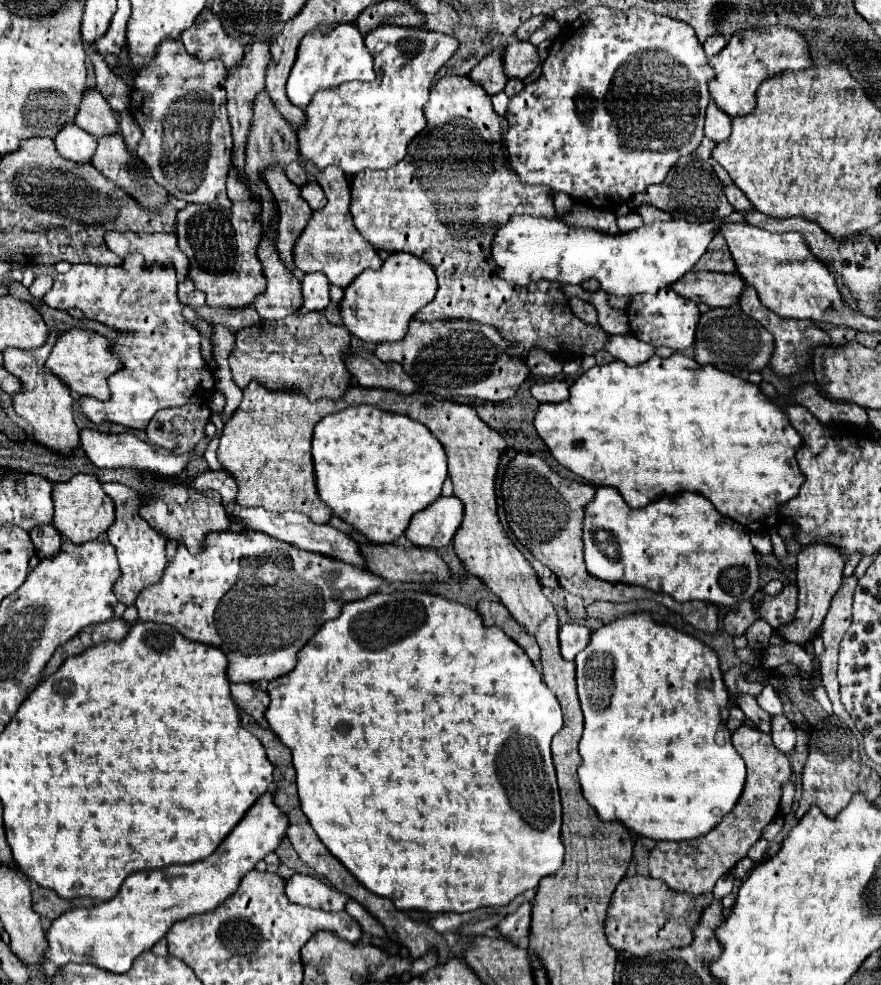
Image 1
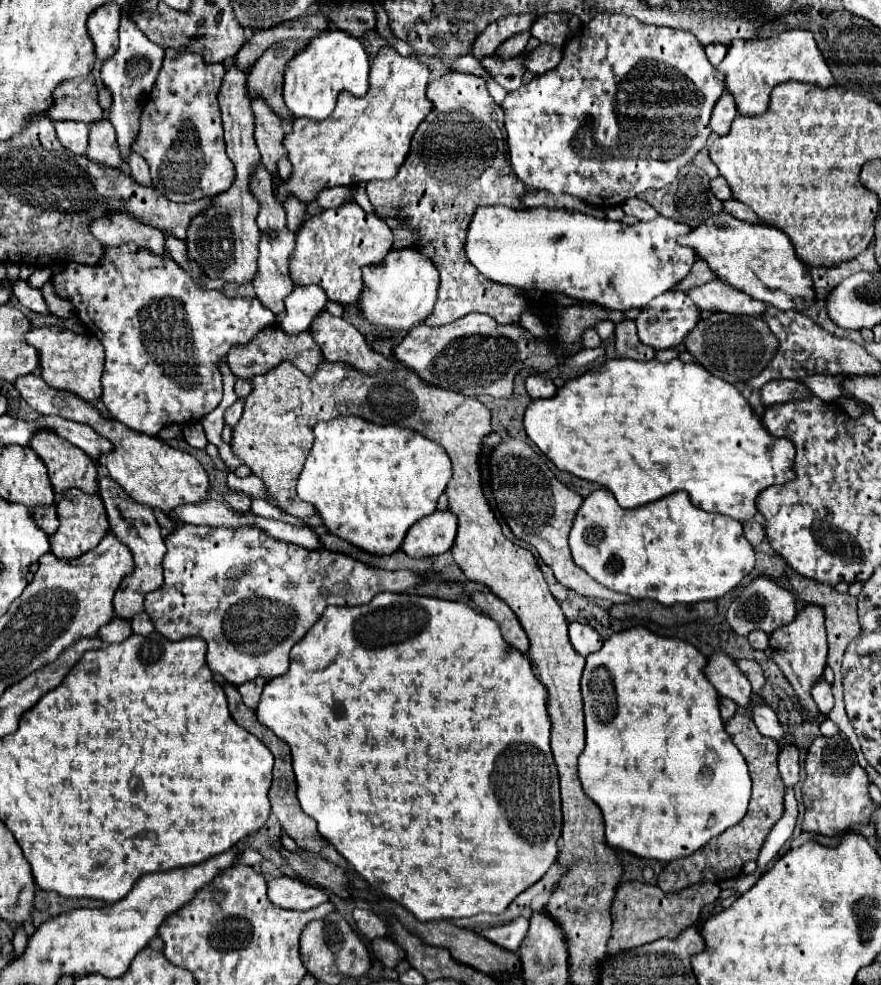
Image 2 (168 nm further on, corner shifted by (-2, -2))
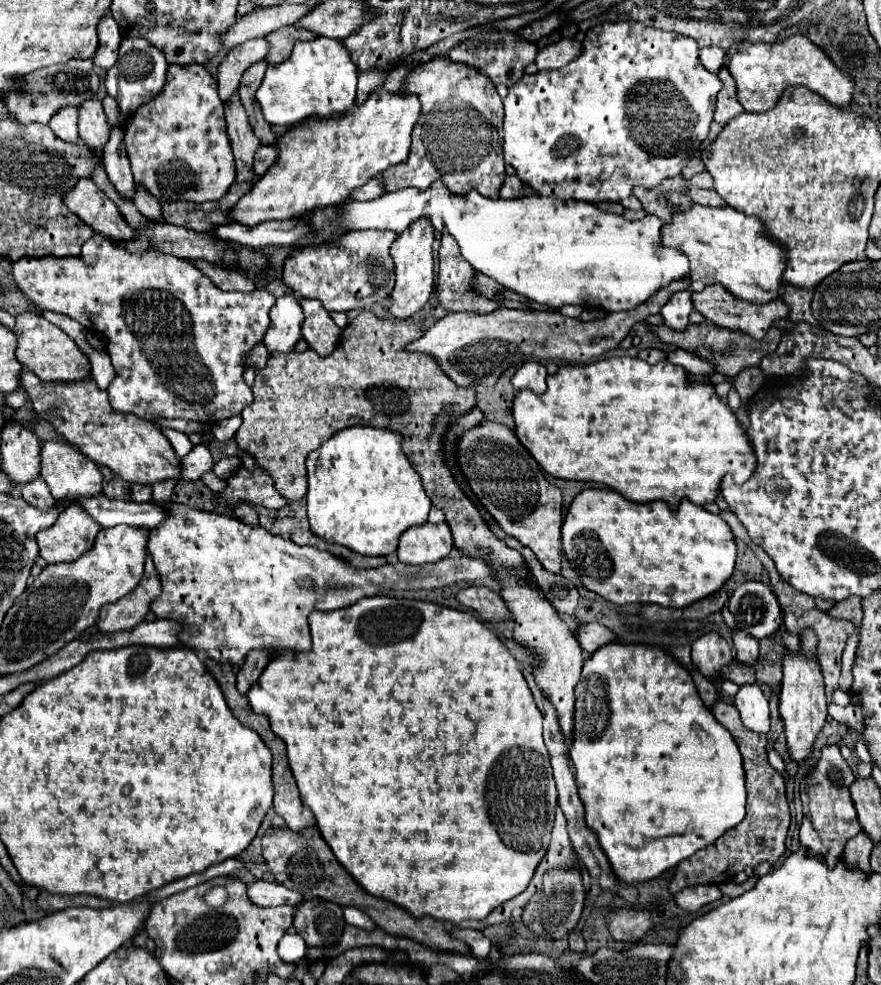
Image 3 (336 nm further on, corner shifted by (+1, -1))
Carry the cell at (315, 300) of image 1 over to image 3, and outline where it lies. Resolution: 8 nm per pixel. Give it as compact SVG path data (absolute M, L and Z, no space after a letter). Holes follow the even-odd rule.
M286 293L276 299L276 305L270 309L270 327L264 335L264 345L268 353L290 353L294 345L302 339L300 323L304 321L304 311L294 293Z

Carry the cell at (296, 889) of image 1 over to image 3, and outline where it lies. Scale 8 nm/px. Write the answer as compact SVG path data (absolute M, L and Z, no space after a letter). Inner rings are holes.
M256 881L248 885L248 897L260 907L300 905L304 901L304 895L290 891L280 883L268 883L268 881Z

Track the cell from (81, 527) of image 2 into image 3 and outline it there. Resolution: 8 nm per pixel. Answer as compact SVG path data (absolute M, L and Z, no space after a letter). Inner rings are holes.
M72 501L58 517L58 521L36 535L40 557L46 563L76 561L94 545L94 537L100 531L96 521L90 521L88 513Z

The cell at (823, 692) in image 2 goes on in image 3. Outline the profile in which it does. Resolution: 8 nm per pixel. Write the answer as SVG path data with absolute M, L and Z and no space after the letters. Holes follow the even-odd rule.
M830 703L828 705L828 715L840 723L846 723L850 725L852 731L862 731L862 709L860 707L854 707L854 705L848 705L848 707L840 707L836 703Z

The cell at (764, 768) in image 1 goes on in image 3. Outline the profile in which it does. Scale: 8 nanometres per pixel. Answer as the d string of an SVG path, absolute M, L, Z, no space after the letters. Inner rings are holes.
M718 701L712 707L714 717L718 719L720 725L724 725L736 745L740 747L740 753L744 757L744 771L746 771L746 791L748 791L748 805L746 805L746 817L740 825L732 827L728 833L718 837L712 845L704 847L702 851L696 851L692 857L682 861L676 867L676 873L672 881L668 883L670 893L678 893L686 887L696 887L696 885L706 885L706 883L722 883L726 873L738 873L744 867L756 867L760 861L770 861L774 863L782 853L784 853L784 841L790 825L790 811L788 811L788 801L786 801L786 787L784 779L776 769L766 759L766 745L768 737L764 733L754 733L746 729L740 721L738 711L734 705L726 701Z

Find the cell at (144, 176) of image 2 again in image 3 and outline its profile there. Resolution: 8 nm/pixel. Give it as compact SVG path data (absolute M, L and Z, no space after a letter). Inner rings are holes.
M136 185L134 205L138 207L138 211L140 211L144 217L148 217L148 219L156 219L156 221L162 221L158 199L152 197L152 195L148 193L148 189L144 189L142 185Z

